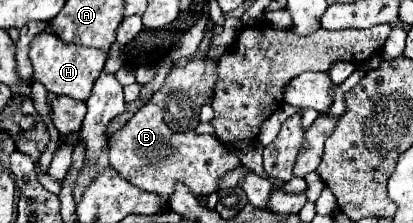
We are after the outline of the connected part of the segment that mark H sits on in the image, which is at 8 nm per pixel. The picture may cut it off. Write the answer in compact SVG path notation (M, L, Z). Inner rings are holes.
M36 34L30 46L30 62L34 68L32 78L40 82L54 96L70 96L76 100L88 100L90 90L104 68L108 54L100 48L86 48L76 44L64 44L56 34Z

